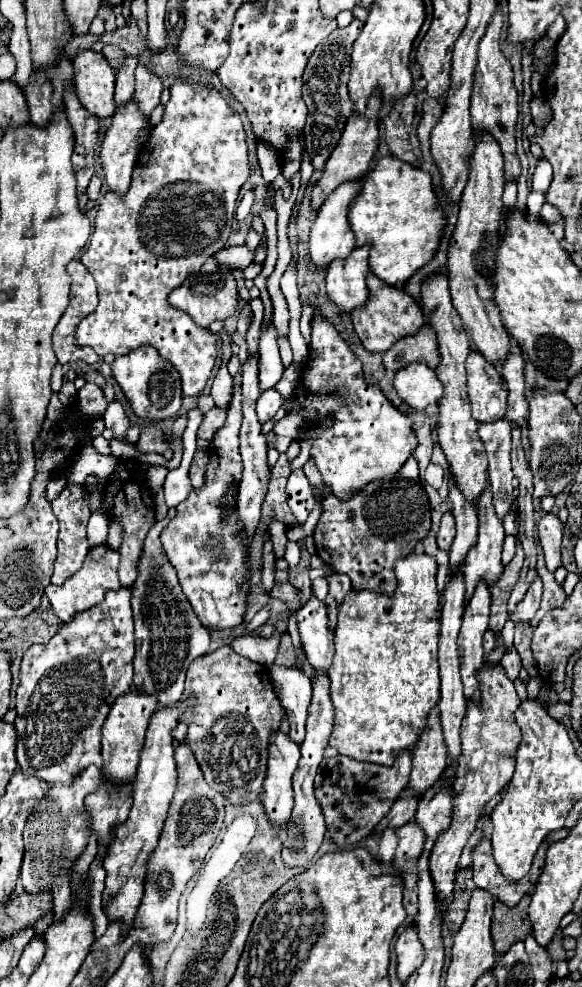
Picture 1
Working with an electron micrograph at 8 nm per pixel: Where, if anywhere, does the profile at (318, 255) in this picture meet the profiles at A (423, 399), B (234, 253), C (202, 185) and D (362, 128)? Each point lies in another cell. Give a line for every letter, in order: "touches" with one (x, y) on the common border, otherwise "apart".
A: apart
B: apart
C: apart
D: touches (335, 190)

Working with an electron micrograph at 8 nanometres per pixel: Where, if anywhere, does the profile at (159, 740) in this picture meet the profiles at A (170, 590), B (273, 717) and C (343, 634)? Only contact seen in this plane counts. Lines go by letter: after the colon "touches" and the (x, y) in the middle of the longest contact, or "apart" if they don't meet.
A: touches (171, 703)
B: touches (189, 707)
C: apart

